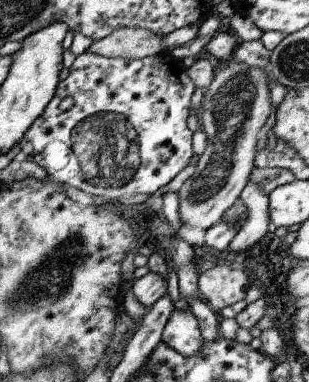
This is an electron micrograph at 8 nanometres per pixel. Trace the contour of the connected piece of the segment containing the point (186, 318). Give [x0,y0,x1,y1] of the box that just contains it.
[161,309,202,357]

